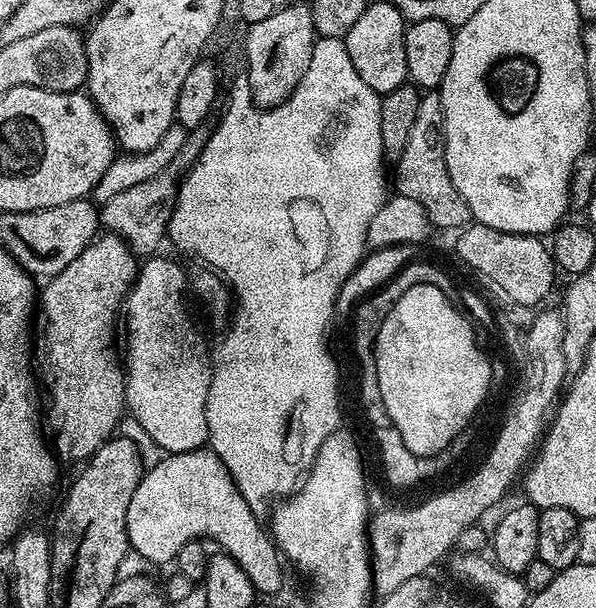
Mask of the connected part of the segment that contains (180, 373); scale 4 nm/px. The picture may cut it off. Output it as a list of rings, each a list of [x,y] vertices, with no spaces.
[[[151,256],[139,267],[135,282],[127,293],[125,317],[121,326],[127,329],[127,354],[125,350],[125,406],[135,417],[135,422],[167,454],[180,454],[204,449],[207,440],[207,397],[211,383],[213,354],[207,342],[191,319],[187,307],[189,274],[171,258]]]

